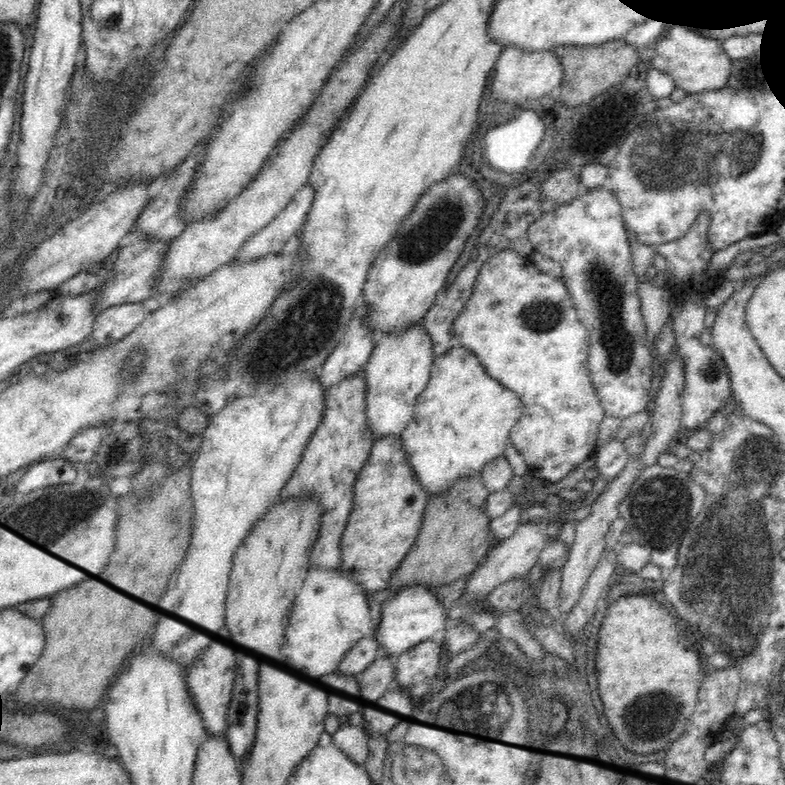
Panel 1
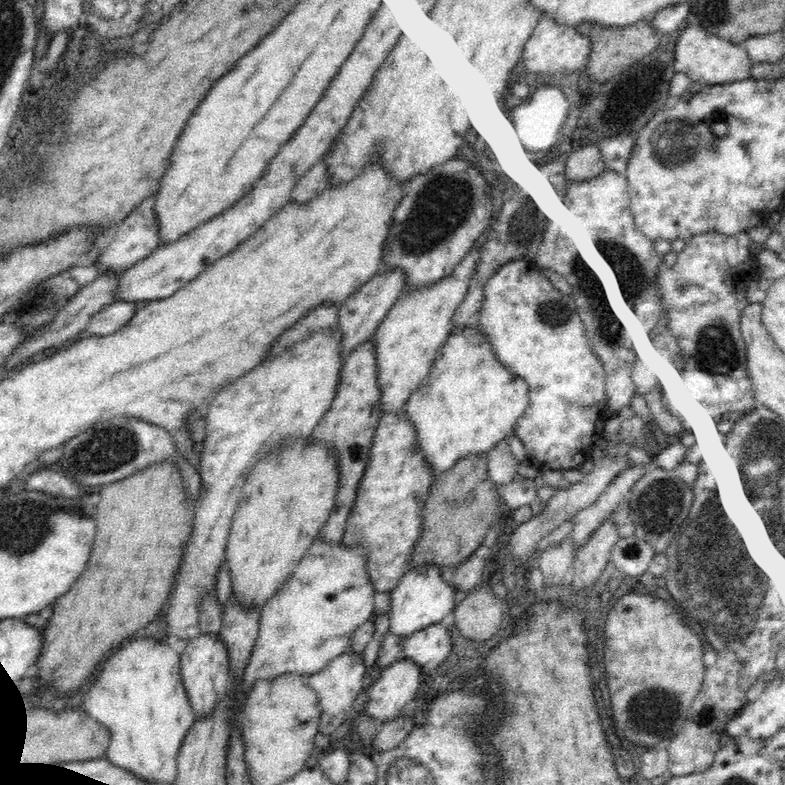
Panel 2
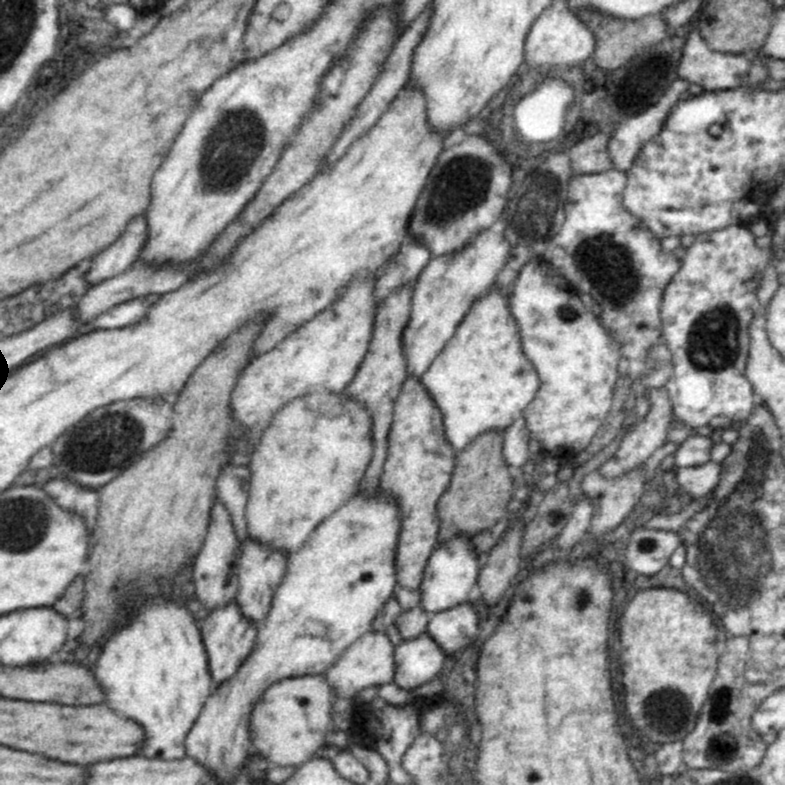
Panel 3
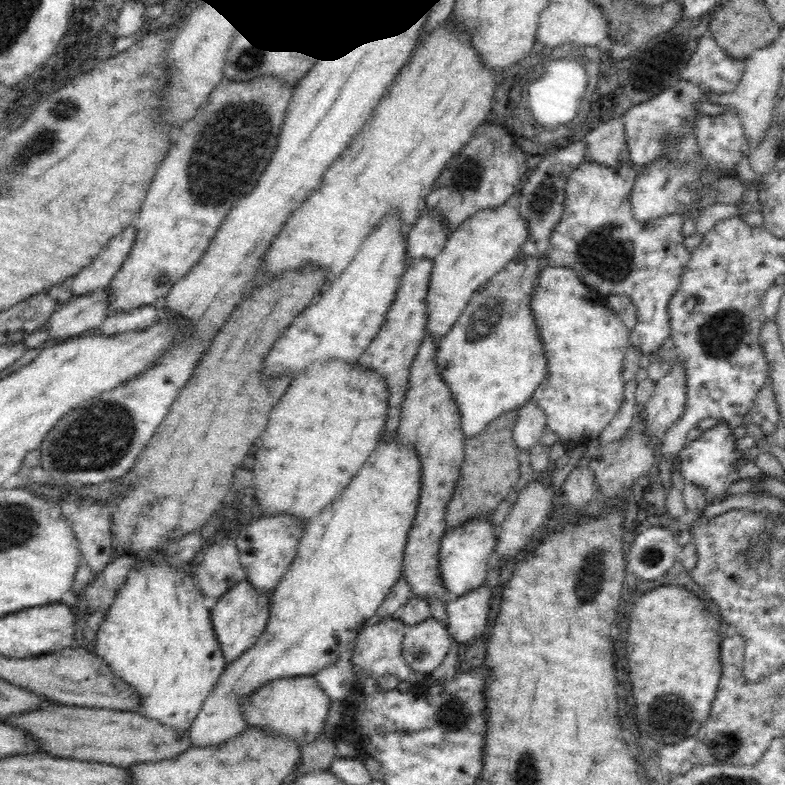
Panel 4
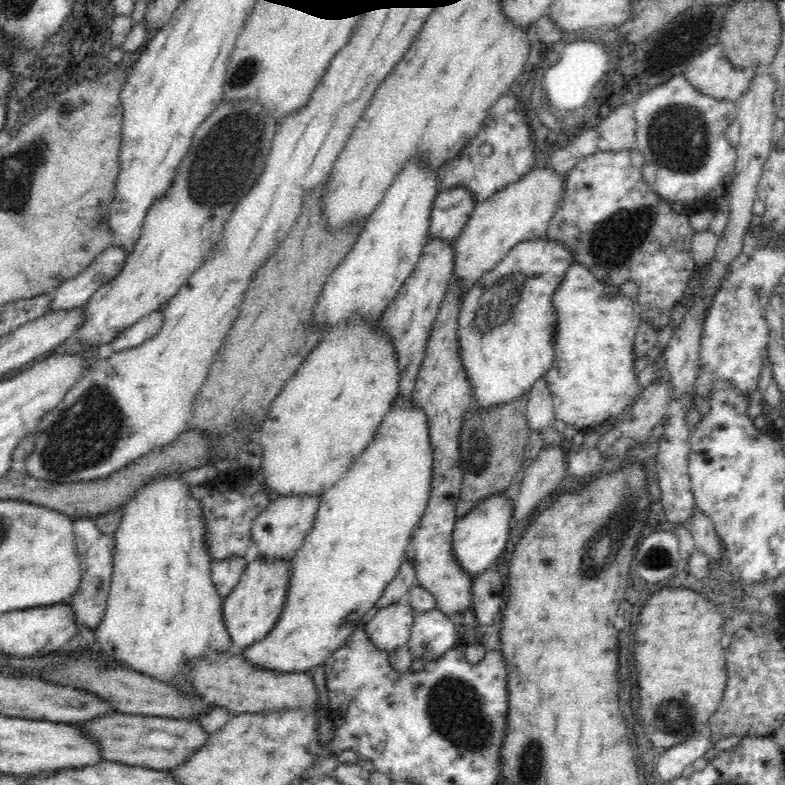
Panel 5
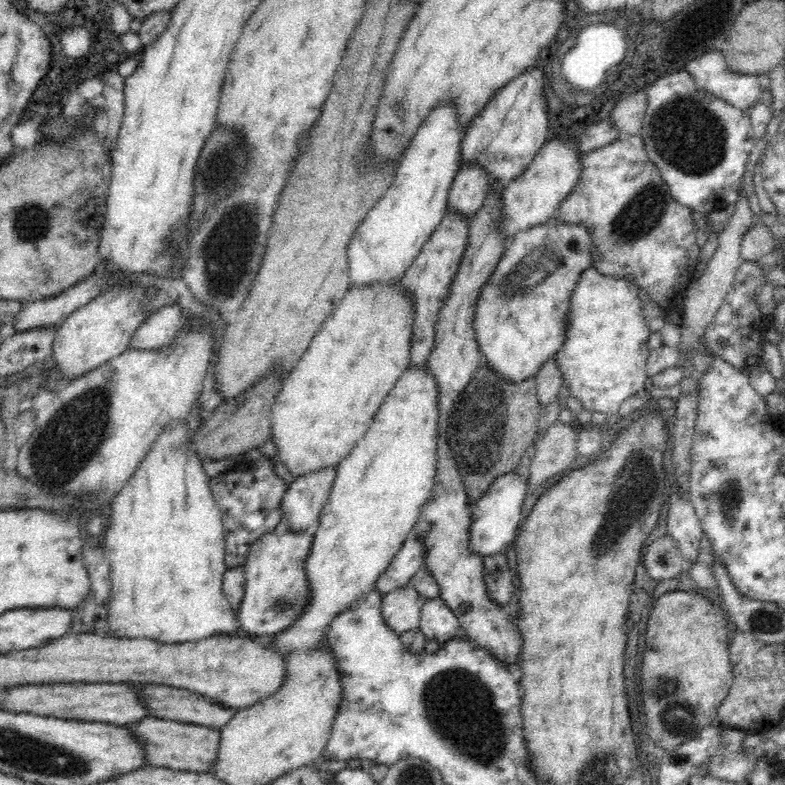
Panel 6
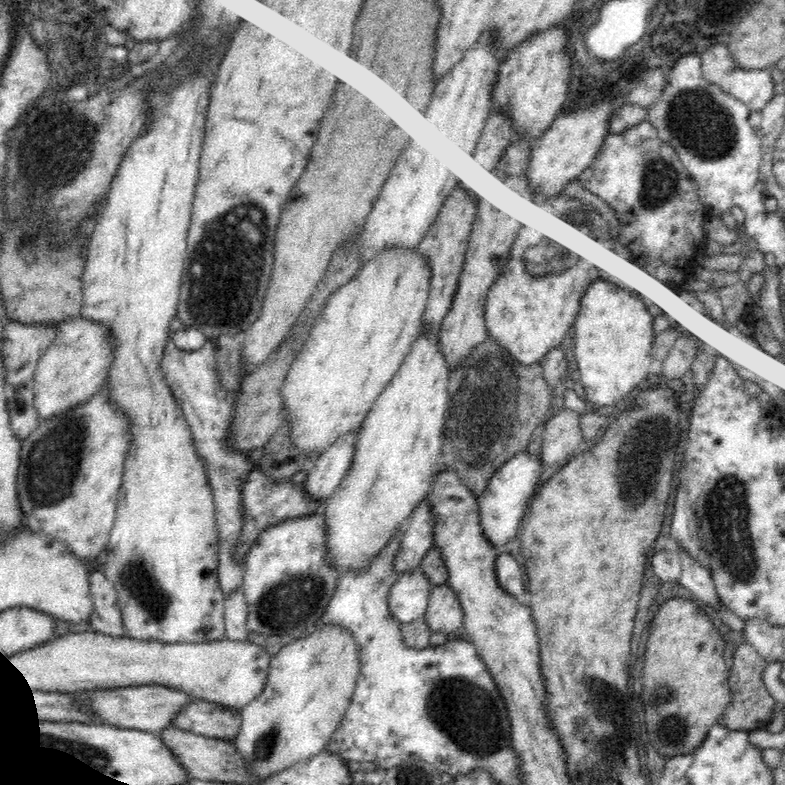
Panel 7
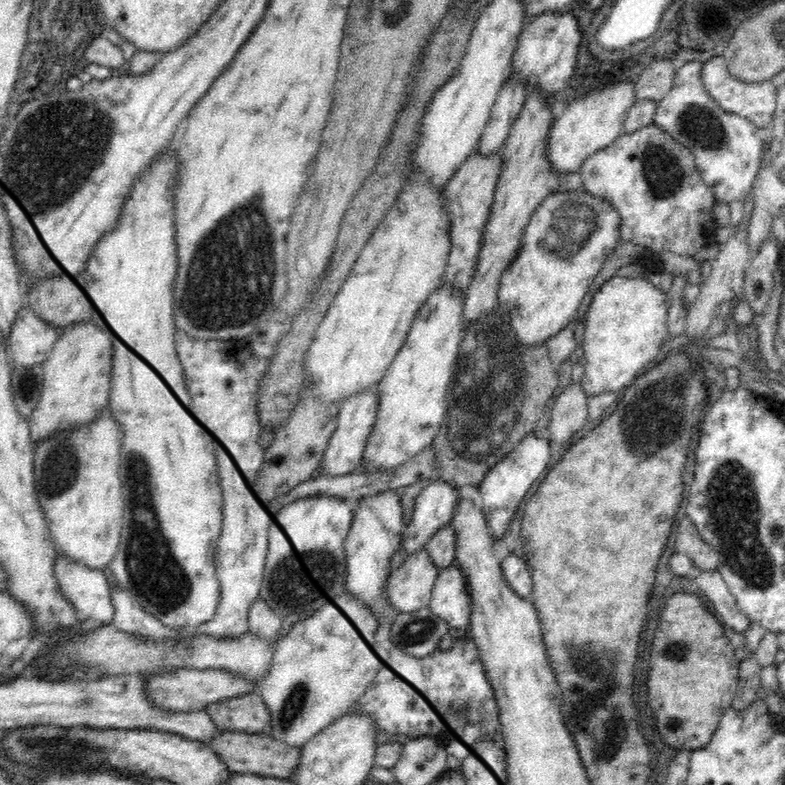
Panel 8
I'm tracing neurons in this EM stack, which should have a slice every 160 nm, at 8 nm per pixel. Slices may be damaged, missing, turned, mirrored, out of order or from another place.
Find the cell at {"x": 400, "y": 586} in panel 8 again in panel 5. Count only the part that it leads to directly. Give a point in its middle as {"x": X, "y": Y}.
{"x": 391, "y": 628}

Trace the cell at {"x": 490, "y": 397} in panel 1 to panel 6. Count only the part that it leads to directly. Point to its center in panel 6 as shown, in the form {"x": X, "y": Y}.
{"x": 522, "y": 313}

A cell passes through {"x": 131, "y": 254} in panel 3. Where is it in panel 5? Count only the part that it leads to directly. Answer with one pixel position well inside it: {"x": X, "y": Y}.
{"x": 74, "y": 293}

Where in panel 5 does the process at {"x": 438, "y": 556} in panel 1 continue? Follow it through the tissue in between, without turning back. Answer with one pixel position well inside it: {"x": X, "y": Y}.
{"x": 493, "y": 444}

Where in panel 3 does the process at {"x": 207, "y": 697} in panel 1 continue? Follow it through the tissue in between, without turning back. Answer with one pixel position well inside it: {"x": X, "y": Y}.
{"x": 229, "y": 639}

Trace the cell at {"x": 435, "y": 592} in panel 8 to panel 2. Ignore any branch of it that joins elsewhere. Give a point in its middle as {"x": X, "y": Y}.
{"x": 397, "y": 685}

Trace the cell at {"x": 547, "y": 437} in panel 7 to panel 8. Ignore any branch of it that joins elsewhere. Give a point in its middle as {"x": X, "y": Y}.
{"x": 569, "y": 413}

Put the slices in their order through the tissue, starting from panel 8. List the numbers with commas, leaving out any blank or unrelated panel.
8, 7, 6, 5, 4, 3, 2, 1

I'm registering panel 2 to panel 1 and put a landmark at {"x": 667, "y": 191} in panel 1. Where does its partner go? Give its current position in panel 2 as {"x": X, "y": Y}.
{"x": 675, "y": 185}

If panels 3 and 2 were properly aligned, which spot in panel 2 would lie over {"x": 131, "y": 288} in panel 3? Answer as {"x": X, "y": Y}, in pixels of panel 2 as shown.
{"x": 124, "y": 292}

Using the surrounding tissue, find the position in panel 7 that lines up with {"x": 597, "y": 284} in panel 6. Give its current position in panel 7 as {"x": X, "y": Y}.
{"x": 593, "y": 290}

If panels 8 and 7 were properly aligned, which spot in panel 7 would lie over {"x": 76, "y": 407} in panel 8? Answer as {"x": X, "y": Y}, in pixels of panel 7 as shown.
{"x": 65, "y": 421}

